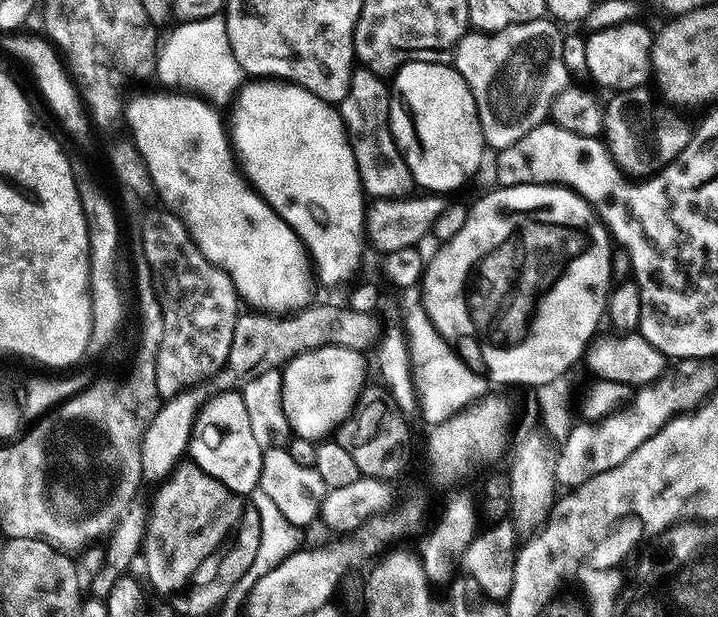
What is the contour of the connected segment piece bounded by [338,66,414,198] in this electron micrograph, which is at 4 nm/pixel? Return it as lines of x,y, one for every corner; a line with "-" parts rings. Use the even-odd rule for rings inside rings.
360,66
353,71
350,78
350,90
346,94
346,98
342,98
342,102
338,105
344,129
348,131
348,141
352,147
354,162
358,166
360,185
364,187
365,193
372,198
399,198
409,195
414,188
410,170
392,137
392,127
388,121
389,99
389,85
381,77
375,76
368,68

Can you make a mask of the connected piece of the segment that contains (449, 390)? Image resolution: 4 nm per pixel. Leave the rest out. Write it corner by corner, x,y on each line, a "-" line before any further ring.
416,306
408,312
402,323
402,331
408,338
410,362
412,363
412,381
416,384
416,398
419,415
424,415
425,425
440,424
458,414
463,408
473,404
489,391
490,384
479,371
475,372
458,353
453,345
430,322
426,310

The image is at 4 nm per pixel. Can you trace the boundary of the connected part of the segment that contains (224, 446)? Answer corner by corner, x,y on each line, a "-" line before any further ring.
220,390
209,395
196,416
187,455
191,463
210,474
210,478
222,482
226,490
247,497
259,489
264,449
261,448
258,438
254,438
249,411
246,410
246,402
239,391

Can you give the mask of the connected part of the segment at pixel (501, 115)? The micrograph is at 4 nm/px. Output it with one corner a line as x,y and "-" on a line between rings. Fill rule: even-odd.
541,18
528,20
525,24
511,24
497,32
469,30
458,42
454,67
458,74
462,74
466,86
470,86
470,94
474,94
484,142
489,149
510,146
518,142
522,134
530,134
530,130
549,119
554,98
558,98
558,94
562,94
562,90
570,84
570,73
566,70
566,62
562,62
564,38
565,33
557,21

